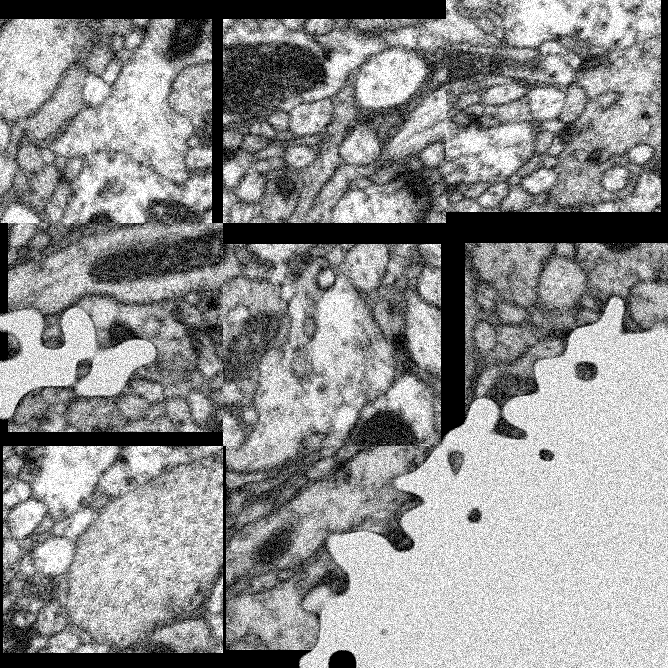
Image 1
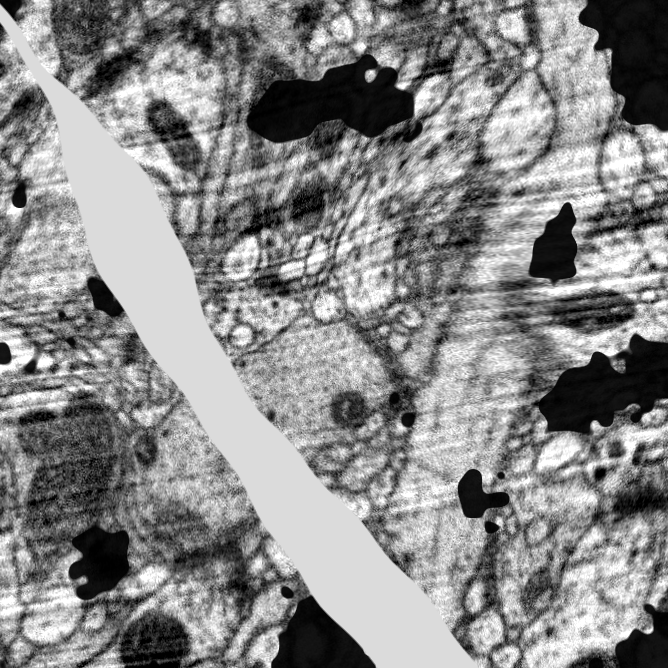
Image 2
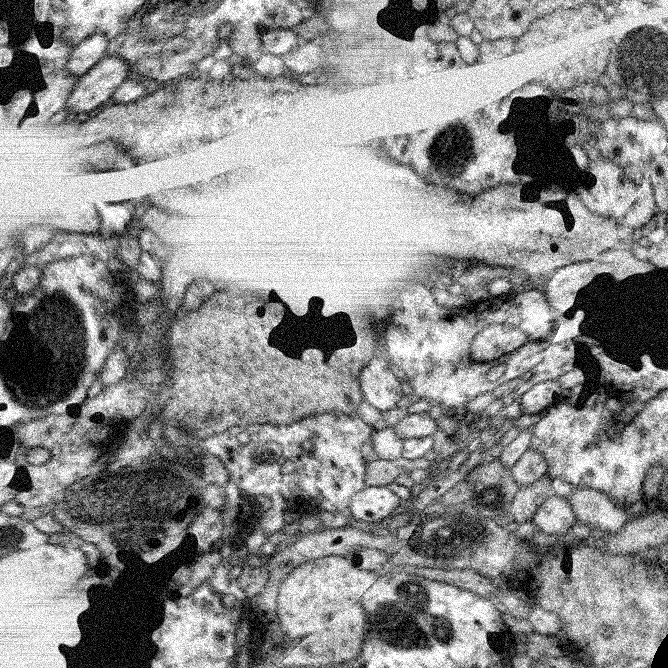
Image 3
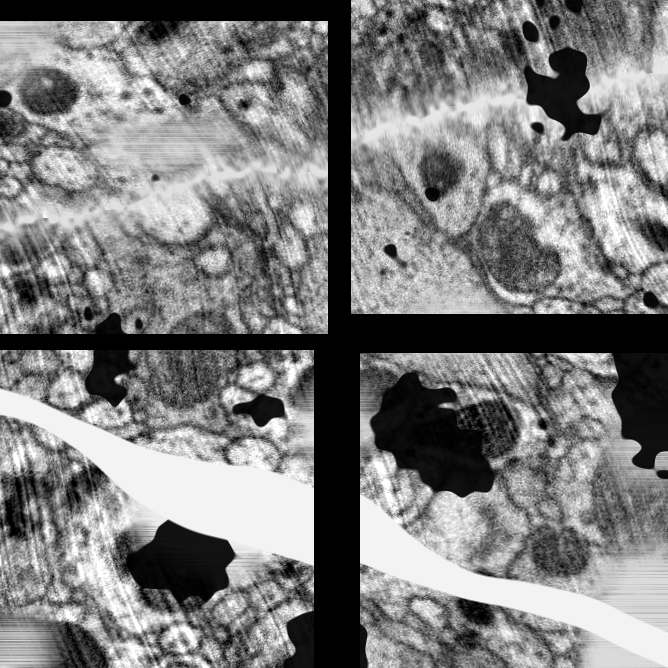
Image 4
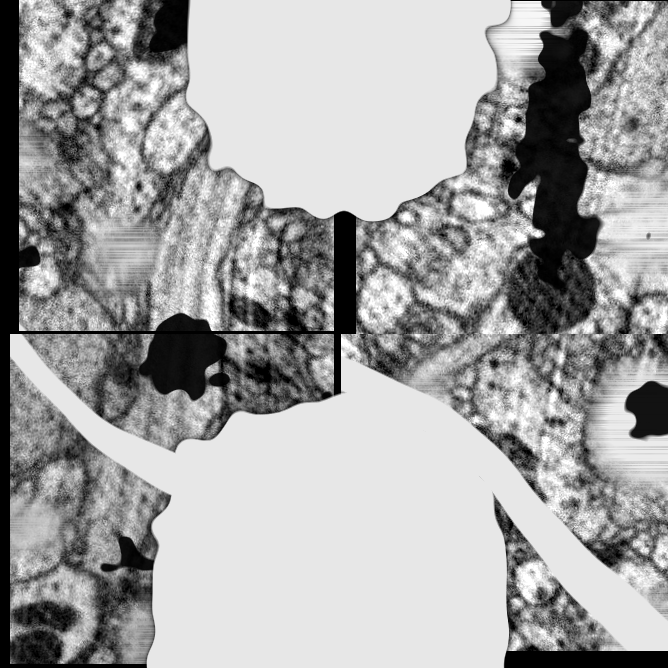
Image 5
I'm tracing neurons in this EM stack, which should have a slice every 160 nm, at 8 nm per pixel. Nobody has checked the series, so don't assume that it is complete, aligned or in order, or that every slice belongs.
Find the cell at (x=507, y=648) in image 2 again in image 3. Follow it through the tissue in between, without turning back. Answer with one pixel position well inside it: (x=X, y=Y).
(x=85, y=54)

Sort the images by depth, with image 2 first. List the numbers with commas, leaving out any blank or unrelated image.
2, 3, 5, 1, 4

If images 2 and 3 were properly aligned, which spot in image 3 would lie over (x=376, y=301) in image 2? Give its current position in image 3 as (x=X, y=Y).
(x=399, y=312)

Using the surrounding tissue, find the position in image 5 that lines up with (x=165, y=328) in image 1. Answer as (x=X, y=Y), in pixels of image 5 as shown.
(x=241, y=343)

